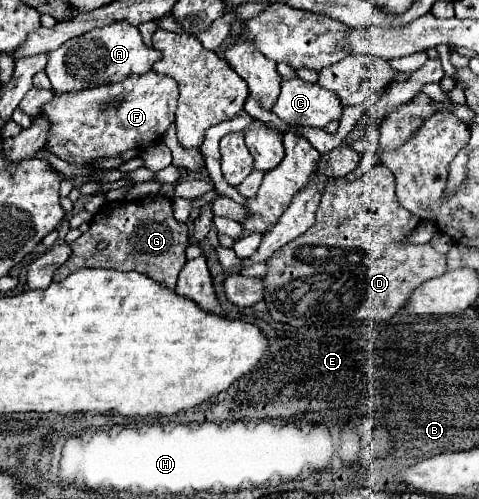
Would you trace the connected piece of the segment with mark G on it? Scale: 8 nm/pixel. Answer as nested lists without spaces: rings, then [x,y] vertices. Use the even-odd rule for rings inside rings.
[[[148,195],[136,201],[106,203],[90,223],[90,229],[80,235],[72,247],[72,257],[56,269],[54,281],[66,279],[70,273],[84,267],[106,267],[116,271],[140,271],[160,281],[166,287],[174,287],[180,269],[186,263],[188,225],[182,225],[172,215],[172,199],[166,195]],[[106,241],[106,249],[98,249],[98,243]]]

